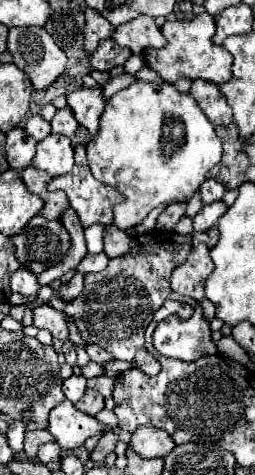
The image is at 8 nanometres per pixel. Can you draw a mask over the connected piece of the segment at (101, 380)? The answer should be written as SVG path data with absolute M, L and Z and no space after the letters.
M99 376L99 378L91 378L91 380L87 380L87 388L93 388L93 390L101 392L105 398L111 396L111 392L113 392L113 384L115 384L115 378L111 378L111 376Z

